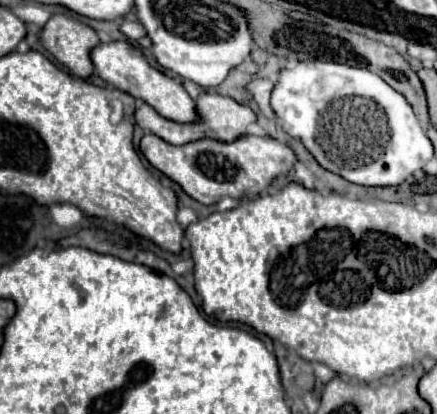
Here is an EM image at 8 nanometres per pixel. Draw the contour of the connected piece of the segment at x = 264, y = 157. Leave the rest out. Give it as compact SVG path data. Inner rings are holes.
M145 134L141 140L141 152L157 170L175 180L193 200L205 206L217 204L223 196L257 196L267 190L277 176L289 174L297 164L297 156L289 146L259 136L243 136L231 144L197 140L185 146L173 146L155 134Z

